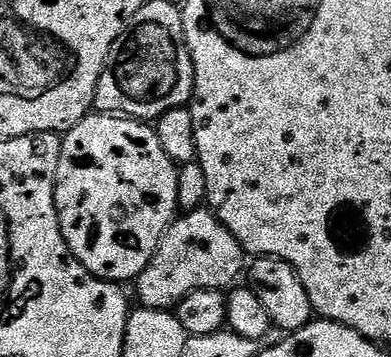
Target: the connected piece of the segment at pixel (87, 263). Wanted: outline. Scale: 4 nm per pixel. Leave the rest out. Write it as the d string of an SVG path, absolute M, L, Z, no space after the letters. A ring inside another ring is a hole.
M90 113L85 116L83 121L79 121L79 125L64 132L61 140L57 184L55 185L55 209L59 217L61 232L71 249L71 253L95 277L106 279L109 283L125 285L128 279L129 282L136 281L143 273L143 269L147 269L147 265L159 249L161 239L165 236L165 230L168 229L179 211L177 206L177 168L178 164L173 163L171 157L167 157L167 153L163 153L163 145L159 145L156 130L148 122L140 119L130 119L112 113Z

